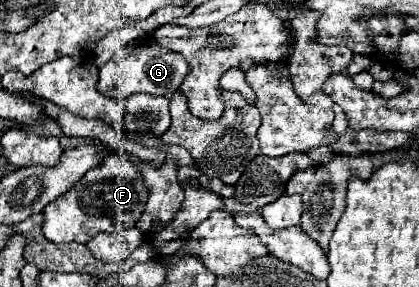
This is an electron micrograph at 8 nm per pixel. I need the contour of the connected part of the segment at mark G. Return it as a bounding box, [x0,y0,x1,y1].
[97,52,189,100]

